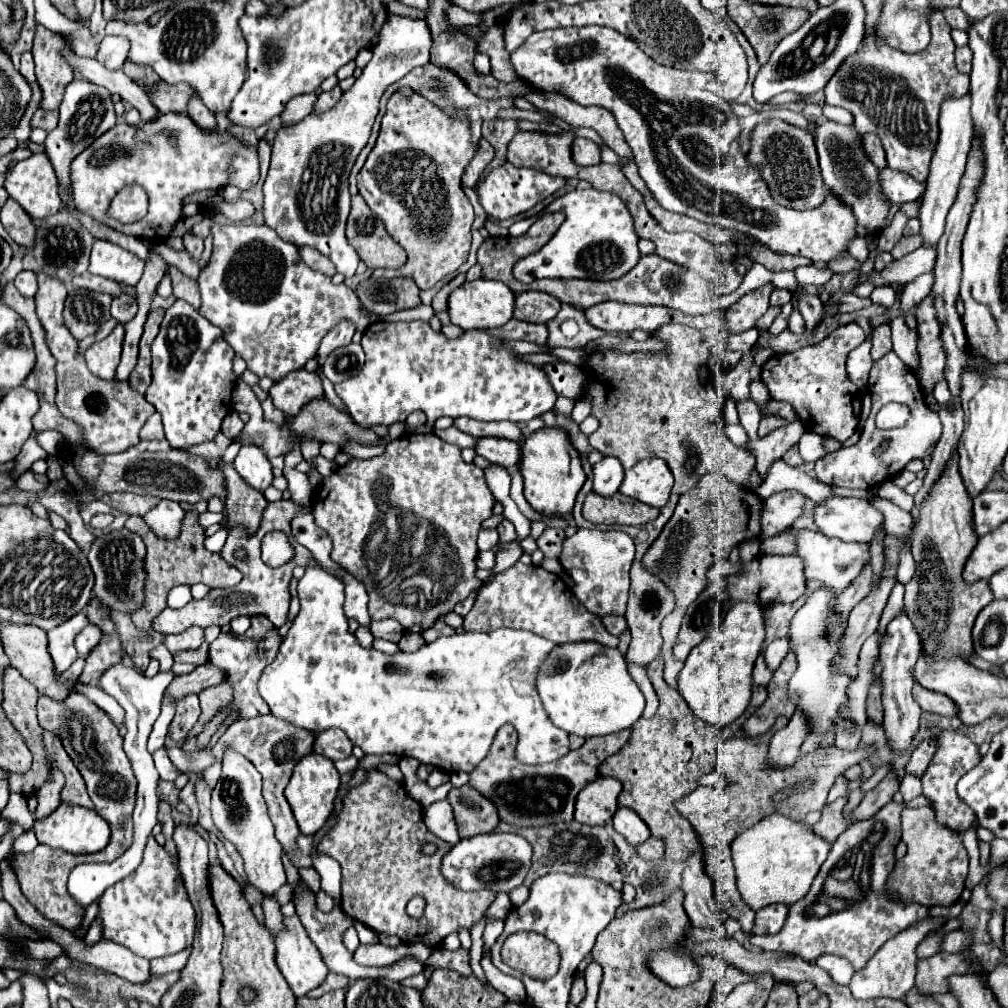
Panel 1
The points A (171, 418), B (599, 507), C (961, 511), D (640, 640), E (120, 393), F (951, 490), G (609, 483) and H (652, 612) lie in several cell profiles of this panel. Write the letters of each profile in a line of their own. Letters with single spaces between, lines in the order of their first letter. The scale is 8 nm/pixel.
A
B
C F
D H
E
G

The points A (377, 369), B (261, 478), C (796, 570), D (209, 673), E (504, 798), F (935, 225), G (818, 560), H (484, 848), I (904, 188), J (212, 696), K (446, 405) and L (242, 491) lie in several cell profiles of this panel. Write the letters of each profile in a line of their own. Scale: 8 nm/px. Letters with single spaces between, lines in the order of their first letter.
A K
B
C
D
E
F
G
H
I
J
L

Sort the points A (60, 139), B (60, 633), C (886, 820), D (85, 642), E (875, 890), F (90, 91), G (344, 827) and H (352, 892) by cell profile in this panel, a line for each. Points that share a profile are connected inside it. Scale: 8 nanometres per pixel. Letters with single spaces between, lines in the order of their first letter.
A F
B
C E
D
G H

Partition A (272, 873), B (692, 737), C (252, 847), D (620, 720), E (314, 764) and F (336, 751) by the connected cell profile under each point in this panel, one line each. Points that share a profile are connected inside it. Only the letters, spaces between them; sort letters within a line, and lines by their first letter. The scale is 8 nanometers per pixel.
A C
B
D
E
F

